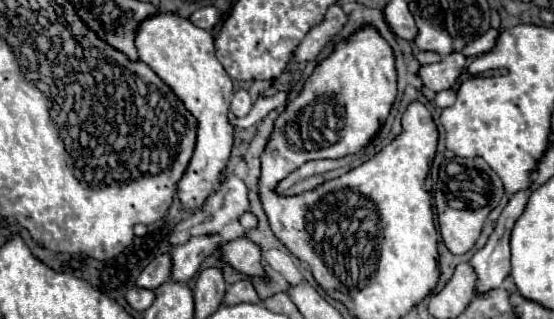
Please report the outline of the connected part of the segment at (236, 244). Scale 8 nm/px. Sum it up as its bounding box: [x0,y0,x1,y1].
[220,238,268,280]

